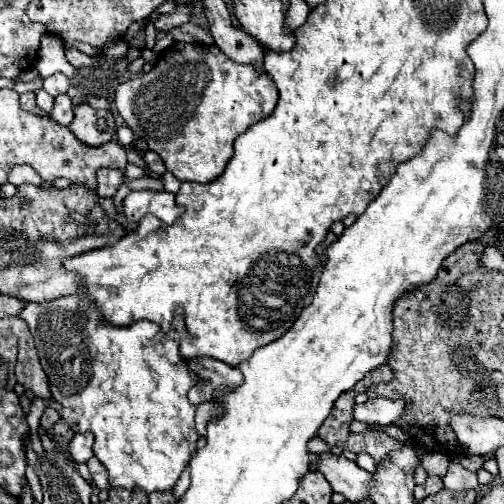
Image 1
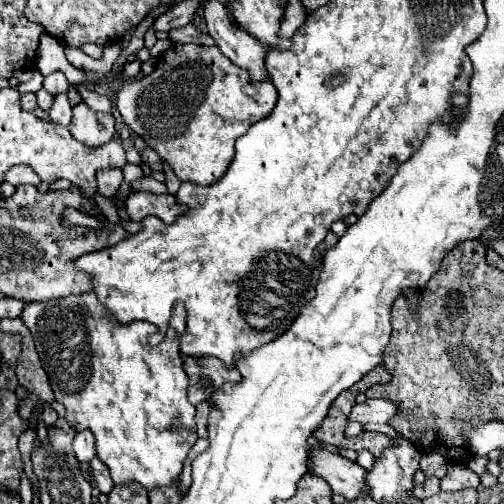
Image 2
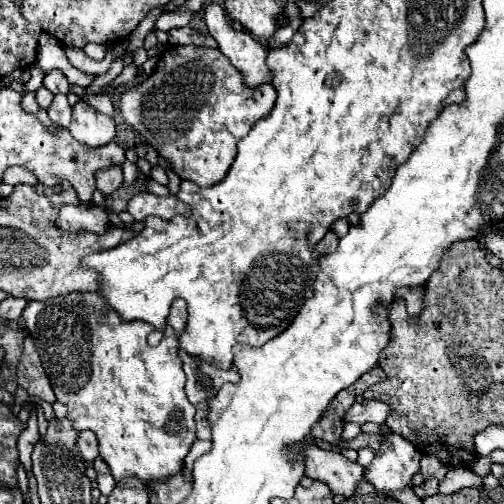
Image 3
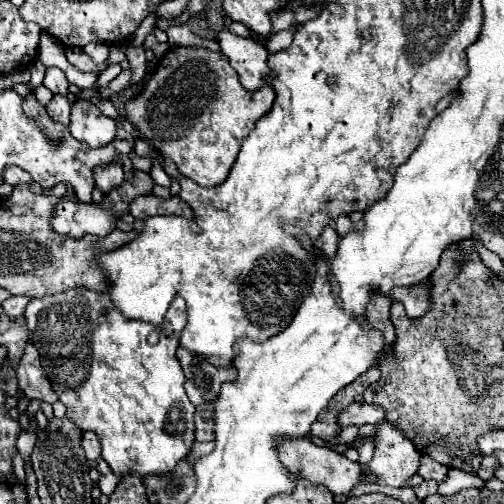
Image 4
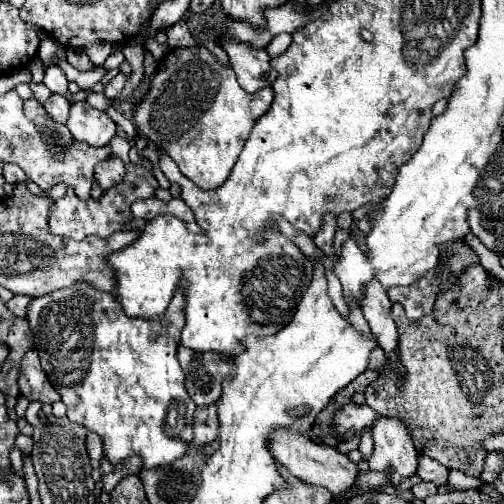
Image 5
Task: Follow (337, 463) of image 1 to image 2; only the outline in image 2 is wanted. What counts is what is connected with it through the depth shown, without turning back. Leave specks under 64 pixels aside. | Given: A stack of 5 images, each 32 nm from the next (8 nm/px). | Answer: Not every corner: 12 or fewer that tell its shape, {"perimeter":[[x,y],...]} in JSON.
{"perimeter":[[308,452],[308,472],[334,494],[354,500],[366,470],[342,454]]}

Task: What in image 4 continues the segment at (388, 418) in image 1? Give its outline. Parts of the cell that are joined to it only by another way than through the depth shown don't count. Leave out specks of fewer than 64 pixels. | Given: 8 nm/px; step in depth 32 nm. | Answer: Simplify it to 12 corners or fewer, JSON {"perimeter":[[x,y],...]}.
{"perimeter":[[356,404],[340,412],[340,428],[384,420],[380,408]]}

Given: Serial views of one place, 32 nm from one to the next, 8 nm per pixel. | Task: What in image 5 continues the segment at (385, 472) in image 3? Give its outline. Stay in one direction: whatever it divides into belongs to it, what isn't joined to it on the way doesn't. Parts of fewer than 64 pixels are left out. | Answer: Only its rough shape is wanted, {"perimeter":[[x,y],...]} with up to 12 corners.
{"perimeter":[[400,418],[372,424],[370,470],[394,468],[390,484],[412,476],[418,452]]}

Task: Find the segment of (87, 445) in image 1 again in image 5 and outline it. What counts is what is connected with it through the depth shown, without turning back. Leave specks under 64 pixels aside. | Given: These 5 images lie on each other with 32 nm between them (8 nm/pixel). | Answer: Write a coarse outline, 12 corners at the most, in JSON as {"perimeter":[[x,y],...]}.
{"perimeter":[[88,434],[88,456],[92,460],[104,458],[102,438]]}

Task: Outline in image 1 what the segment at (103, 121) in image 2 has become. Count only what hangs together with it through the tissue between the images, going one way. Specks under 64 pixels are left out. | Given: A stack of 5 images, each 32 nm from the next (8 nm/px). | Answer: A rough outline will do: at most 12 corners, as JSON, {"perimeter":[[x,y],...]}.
{"perimeter":[[88,104],[74,108],[70,130],[88,146],[114,138],[108,110]]}

